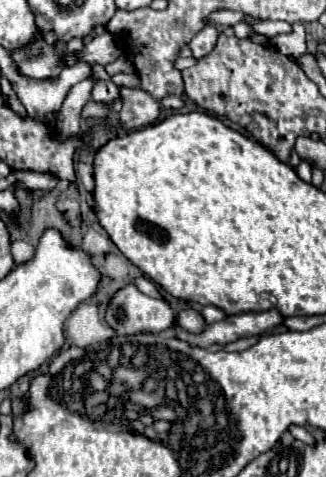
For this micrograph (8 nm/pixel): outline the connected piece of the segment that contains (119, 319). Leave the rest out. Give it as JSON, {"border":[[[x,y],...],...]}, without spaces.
{"border":[[[130,285],[110,301],[106,321],[118,335],[160,333],[174,325],[174,313],[166,301],[152,299]]]}

